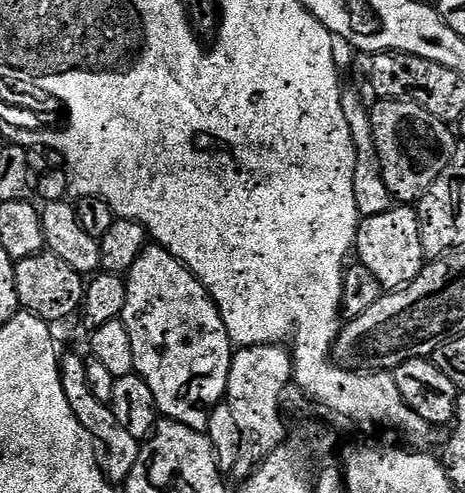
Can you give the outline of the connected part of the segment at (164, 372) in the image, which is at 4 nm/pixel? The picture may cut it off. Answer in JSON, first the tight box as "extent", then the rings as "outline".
{"extent":[120,242,235,433],"outline":[[[156,242],[146,244],[143,254],[135,258],[135,266],[131,266],[125,276],[125,285],[127,306],[123,306],[120,319],[131,337],[131,350],[135,353],[134,373],[145,379],[147,386],[151,386],[157,411],[164,419],[191,426],[191,430],[196,432],[208,433],[209,415],[213,413],[213,407],[225,399],[227,374],[231,370],[235,351],[235,345],[227,334],[227,326],[223,326],[217,303],[209,296],[197,275]]]}

